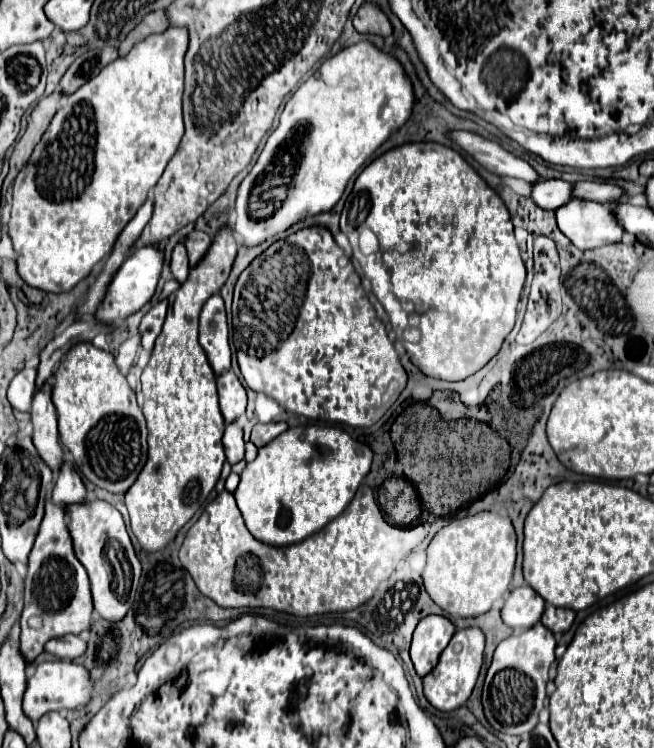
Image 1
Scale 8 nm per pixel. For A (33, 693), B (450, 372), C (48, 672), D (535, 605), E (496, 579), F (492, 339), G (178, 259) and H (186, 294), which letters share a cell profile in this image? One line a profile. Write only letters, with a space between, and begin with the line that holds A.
A C
B F
D
E
G
H

